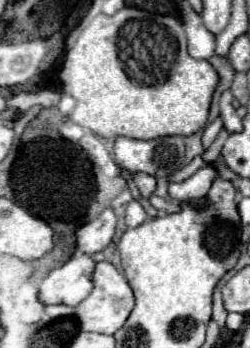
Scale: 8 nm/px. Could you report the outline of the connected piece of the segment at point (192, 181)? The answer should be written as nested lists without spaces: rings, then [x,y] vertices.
[[[205,165],[195,175],[181,183],[169,183],[169,195],[179,201],[195,201],[203,199],[207,195],[207,189],[211,187],[211,181],[217,177],[217,171],[211,165]]]

